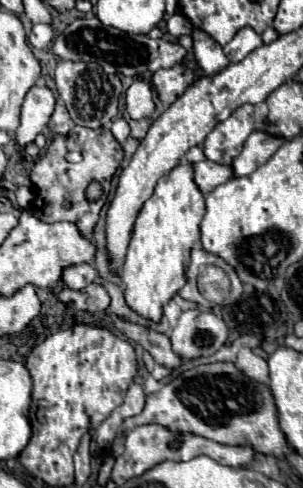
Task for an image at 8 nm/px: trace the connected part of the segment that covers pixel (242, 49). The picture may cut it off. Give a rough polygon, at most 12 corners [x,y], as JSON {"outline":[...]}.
{"outline":[[244,27],[224,45],[230,63],[238,63],[264,45],[254,29]]}

